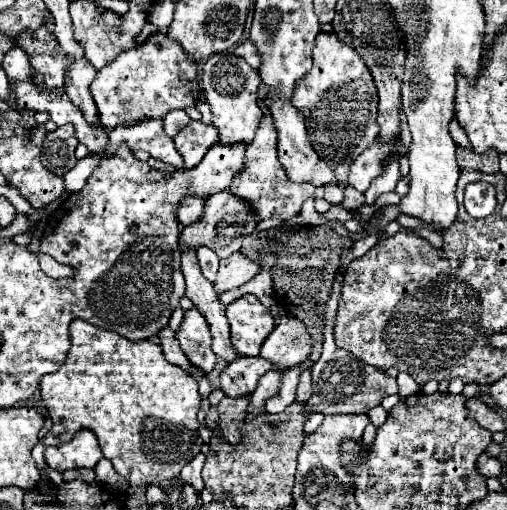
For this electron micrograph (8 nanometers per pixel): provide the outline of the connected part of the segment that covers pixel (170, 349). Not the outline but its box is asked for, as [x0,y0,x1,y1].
[157,326,189,370]

